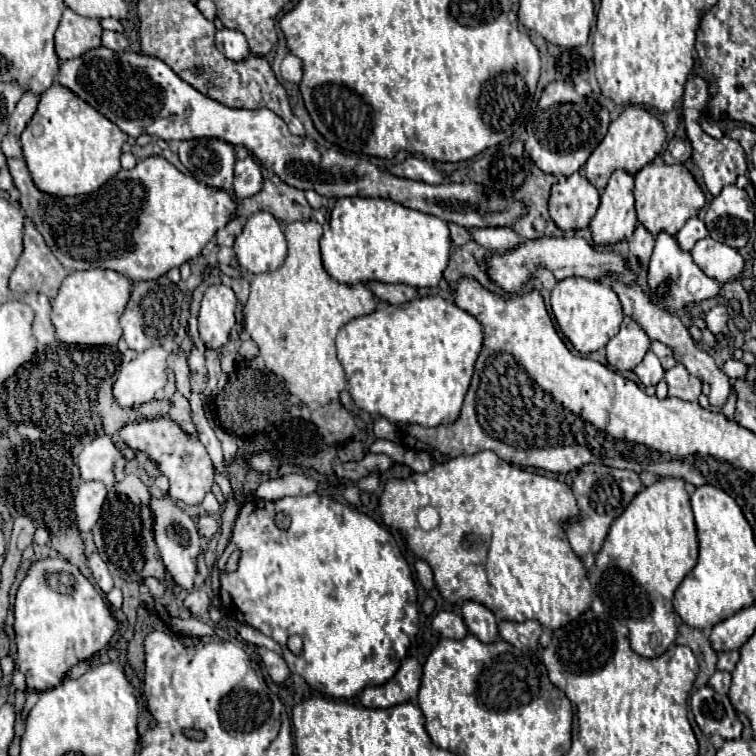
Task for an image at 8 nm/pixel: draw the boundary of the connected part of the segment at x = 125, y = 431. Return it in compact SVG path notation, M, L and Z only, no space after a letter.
M156 418L146 422L132 422L120 430L120 440L124 440L132 450L142 450L158 464L160 472L170 480L170 498L184 504L200 504L214 484L214 466L202 442L196 436L186 434L174 420Z

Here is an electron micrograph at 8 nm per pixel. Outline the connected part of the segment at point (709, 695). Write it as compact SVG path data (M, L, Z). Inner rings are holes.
M704 686L692 694L690 706L696 724L706 736L720 734L724 740L740 738L742 722L738 720L736 710L730 704L728 696L714 692L710 686Z

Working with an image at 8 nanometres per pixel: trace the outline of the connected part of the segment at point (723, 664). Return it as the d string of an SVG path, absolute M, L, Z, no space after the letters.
M730 650L730 652L720 652L718 654L718 668L720 670L726 670L726 672L732 672L736 662L738 662L740 654L736 650Z

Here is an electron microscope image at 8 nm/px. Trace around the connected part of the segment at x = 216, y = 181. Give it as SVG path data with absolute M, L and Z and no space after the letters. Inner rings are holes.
M186 140L180 142L180 162L194 178L210 188L230 192L234 180L234 146L222 140Z

